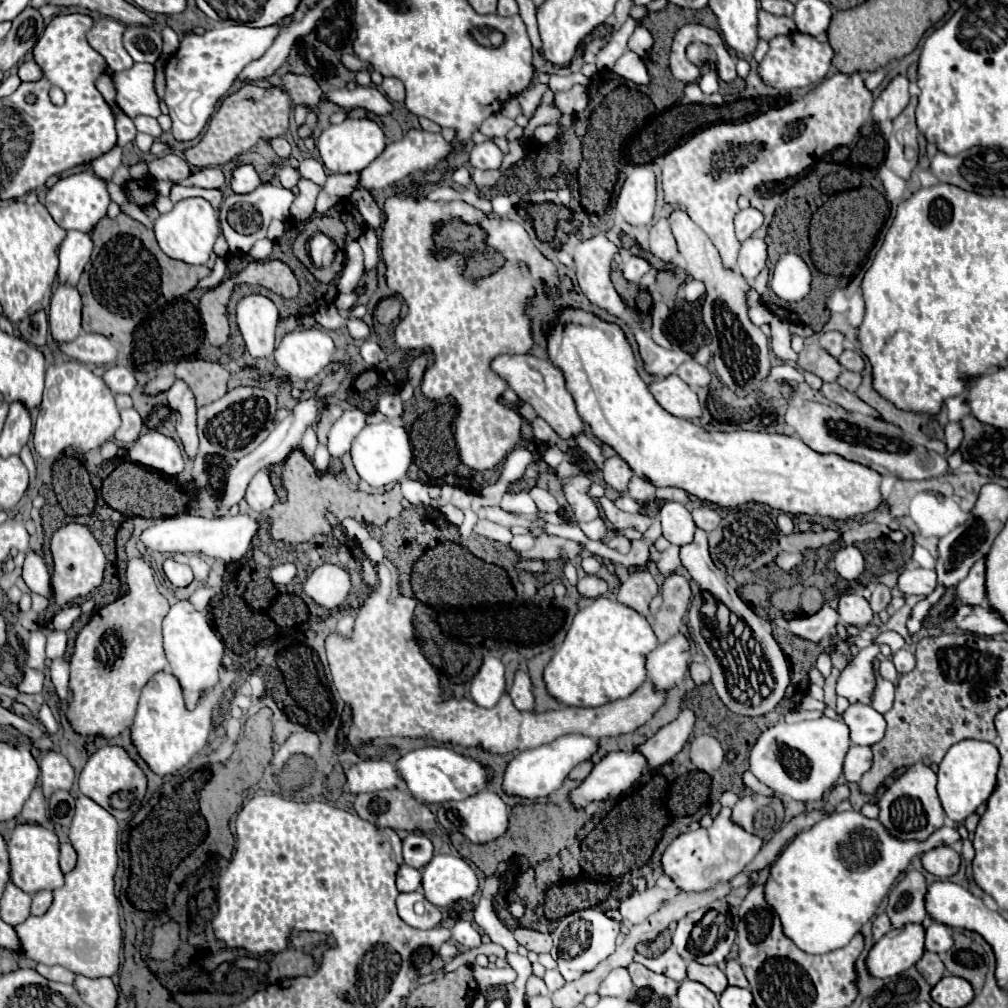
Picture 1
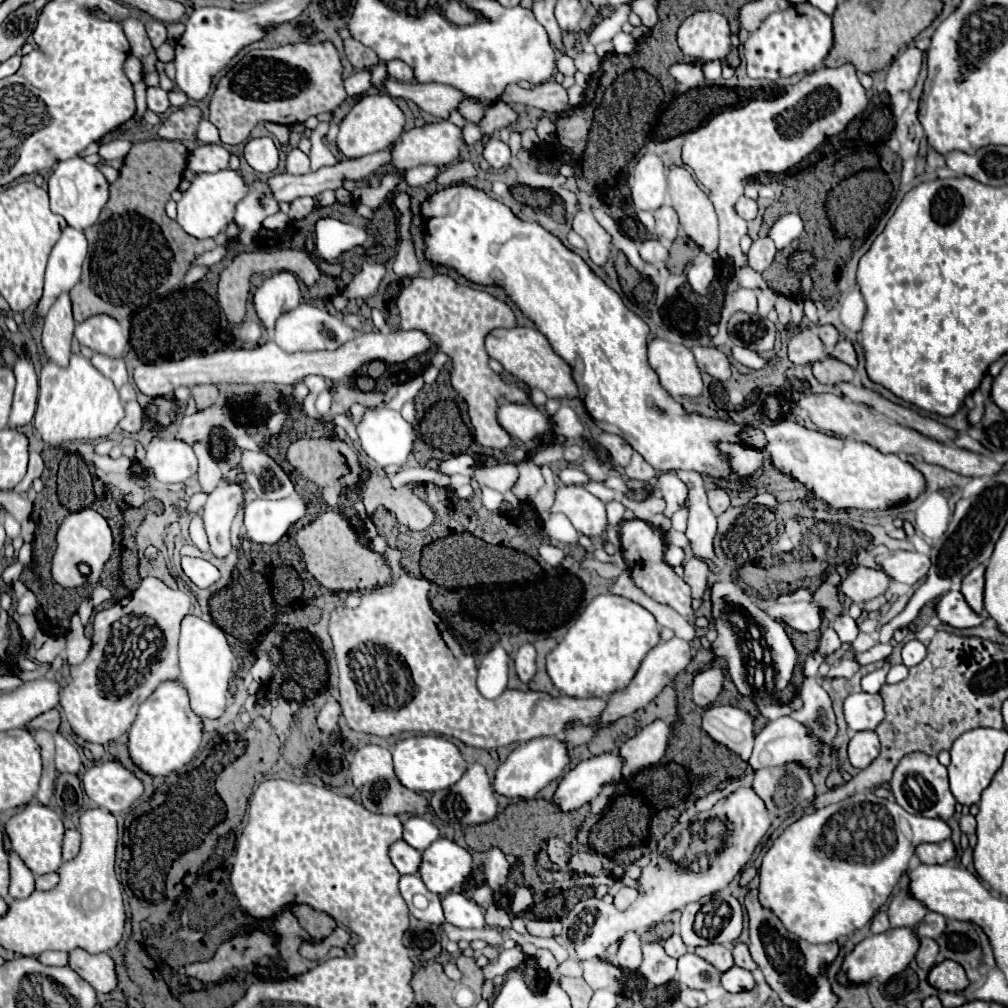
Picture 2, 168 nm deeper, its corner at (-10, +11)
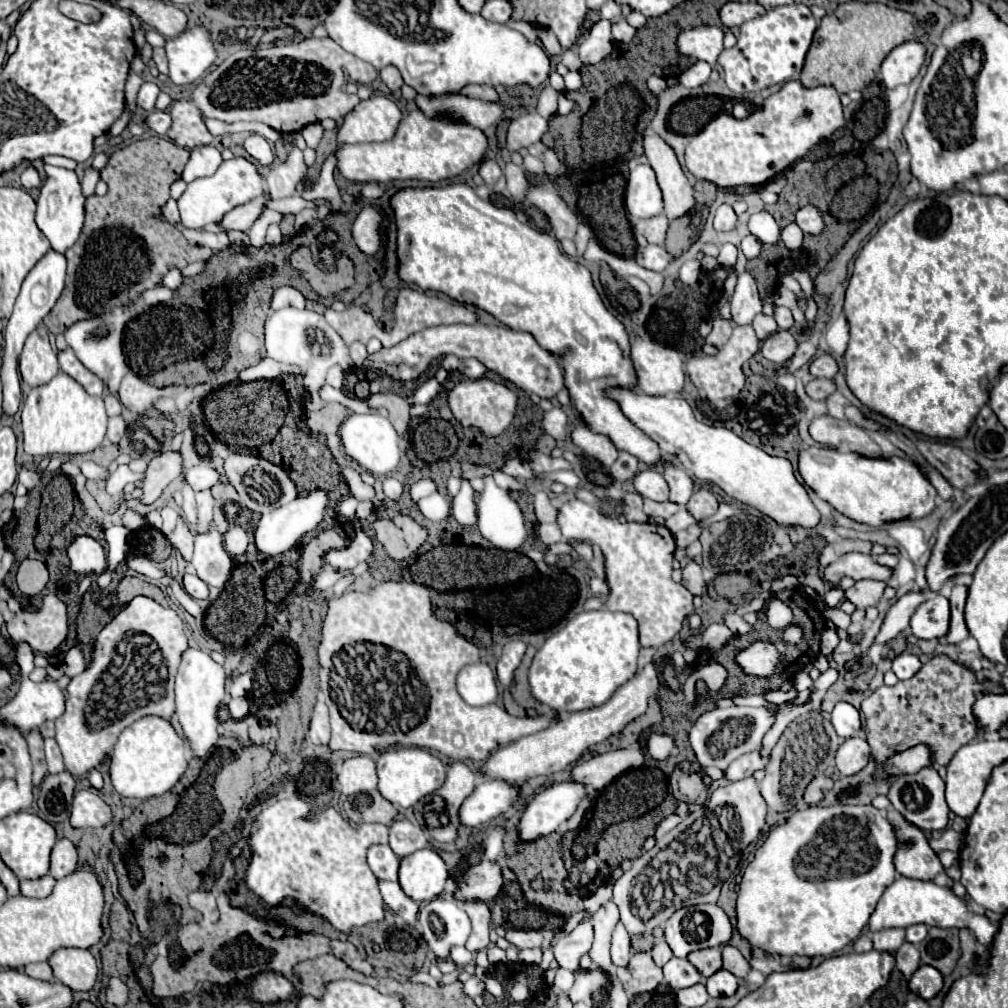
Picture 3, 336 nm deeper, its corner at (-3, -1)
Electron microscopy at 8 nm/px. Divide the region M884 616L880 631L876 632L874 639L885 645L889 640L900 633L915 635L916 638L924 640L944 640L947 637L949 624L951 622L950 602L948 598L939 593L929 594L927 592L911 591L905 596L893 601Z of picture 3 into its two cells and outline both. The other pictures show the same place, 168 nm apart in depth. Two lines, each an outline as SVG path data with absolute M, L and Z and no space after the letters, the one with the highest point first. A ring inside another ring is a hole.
M911 591L905 596L893 601L884 616L880 631L876 632L874 639L880 644L885 645L889 640L895 638L900 633L907 634L910 629L910 619L915 610L921 603L929 597L927 592Z
M939 593L929 594L910 619L909 634L924 640L944 640L951 622L950 602Z

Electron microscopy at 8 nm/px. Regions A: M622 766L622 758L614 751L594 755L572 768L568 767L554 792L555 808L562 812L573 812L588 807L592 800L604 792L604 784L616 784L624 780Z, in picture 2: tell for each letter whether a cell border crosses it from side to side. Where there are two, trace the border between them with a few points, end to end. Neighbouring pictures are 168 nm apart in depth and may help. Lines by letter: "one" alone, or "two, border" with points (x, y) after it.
A: one

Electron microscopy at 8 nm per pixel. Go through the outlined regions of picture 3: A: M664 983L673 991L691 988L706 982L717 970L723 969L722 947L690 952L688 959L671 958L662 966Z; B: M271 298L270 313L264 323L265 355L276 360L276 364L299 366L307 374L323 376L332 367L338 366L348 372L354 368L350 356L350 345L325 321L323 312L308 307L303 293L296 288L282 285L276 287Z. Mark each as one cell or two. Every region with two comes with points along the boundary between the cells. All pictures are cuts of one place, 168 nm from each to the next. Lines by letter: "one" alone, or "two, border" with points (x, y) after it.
A: two, border (688, 958), (688, 961), (703, 981)
B: two, border (308, 307), (298, 308), (295, 305), (288, 305), (270, 311)

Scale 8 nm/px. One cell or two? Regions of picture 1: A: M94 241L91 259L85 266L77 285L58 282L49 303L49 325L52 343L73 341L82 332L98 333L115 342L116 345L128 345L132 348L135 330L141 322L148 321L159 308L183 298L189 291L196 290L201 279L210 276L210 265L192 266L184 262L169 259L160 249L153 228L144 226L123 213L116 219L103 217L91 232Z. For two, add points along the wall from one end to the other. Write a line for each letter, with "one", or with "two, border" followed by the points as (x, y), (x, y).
A: two, border (77, 285), (76, 287), (82, 296), (81, 326), (83, 331)

